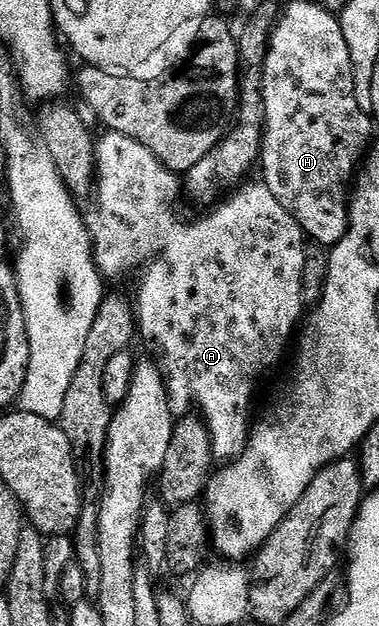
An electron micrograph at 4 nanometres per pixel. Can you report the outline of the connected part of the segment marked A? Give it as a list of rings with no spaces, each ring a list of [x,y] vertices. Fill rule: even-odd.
[[[107,131],[98,136],[95,144],[95,182],[93,184],[93,200],[95,199],[95,207],[86,208],[85,218],[87,220],[87,231],[91,234],[91,246],[95,253],[95,264],[99,270],[99,274],[103,276],[104,280],[111,281],[111,279],[119,279],[123,274],[131,275],[134,271],[139,271],[143,267],[143,272],[139,275],[139,288],[136,289],[135,295],[133,294],[133,310],[135,312],[135,321],[137,324],[137,331],[140,336],[143,335],[149,342],[155,346],[157,356],[157,362],[159,364],[159,370],[163,372],[163,381],[167,385],[167,396],[171,398],[171,410],[175,413],[187,413],[191,406],[195,406],[203,416],[201,416],[202,422],[205,424],[210,436],[211,436],[211,454],[216,460],[230,461],[235,456],[240,455],[244,447],[247,445],[247,436],[251,434],[253,426],[253,418],[251,419],[251,406],[255,403],[255,390],[259,387],[259,382],[263,379],[263,374],[266,373],[270,367],[275,367],[283,359],[283,354],[288,351],[293,343],[293,336],[296,334],[297,328],[300,326],[301,320],[304,318],[305,310],[303,311],[303,274],[307,271],[307,246],[309,246],[308,240],[303,234],[301,225],[290,215],[285,209],[285,205],[281,205],[281,201],[277,201],[277,197],[273,197],[273,193],[267,188],[266,183],[262,181],[256,181],[251,183],[247,181],[242,184],[238,189],[232,190],[230,194],[226,196],[227,203],[220,202],[218,205],[212,206],[208,215],[203,215],[200,219],[186,219],[185,216],[179,212],[179,195],[181,199],[181,179],[174,171],[170,171],[165,165],[161,165],[161,161],[157,161],[157,157],[153,157],[153,153],[149,153],[149,149],[145,149],[145,145],[141,145],[137,141],[133,141],[133,137],[125,137],[121,133],[116,131]]]

